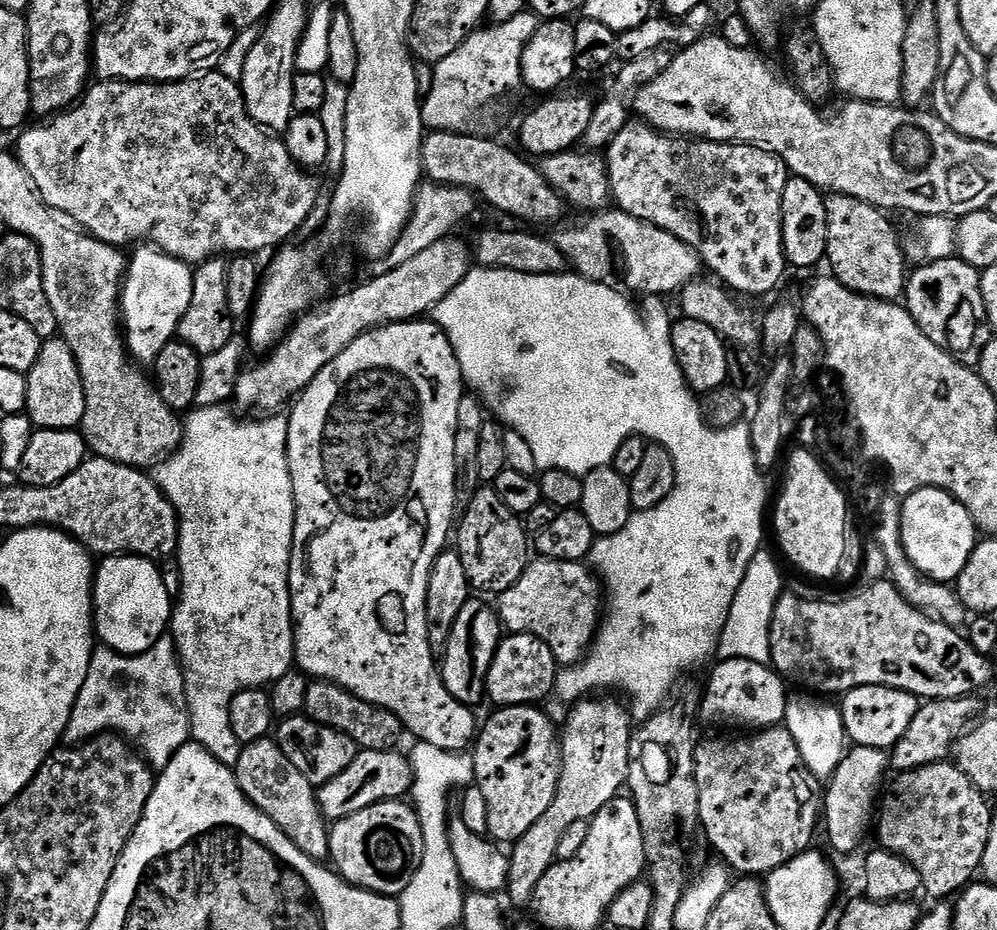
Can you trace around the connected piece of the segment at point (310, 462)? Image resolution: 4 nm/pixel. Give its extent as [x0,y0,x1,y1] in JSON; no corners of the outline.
[288,318,478,752]

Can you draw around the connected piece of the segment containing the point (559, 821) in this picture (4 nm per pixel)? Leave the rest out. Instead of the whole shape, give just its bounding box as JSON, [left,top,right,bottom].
[506,698,634,905]

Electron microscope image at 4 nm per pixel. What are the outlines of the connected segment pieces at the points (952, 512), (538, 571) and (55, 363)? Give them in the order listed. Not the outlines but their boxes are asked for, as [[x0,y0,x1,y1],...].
[[900,488,978,585],[498,559,602,666],[24,338,86,429]]

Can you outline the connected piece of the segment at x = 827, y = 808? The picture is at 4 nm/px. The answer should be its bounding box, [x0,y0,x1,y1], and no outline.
[822,746,890,852]

